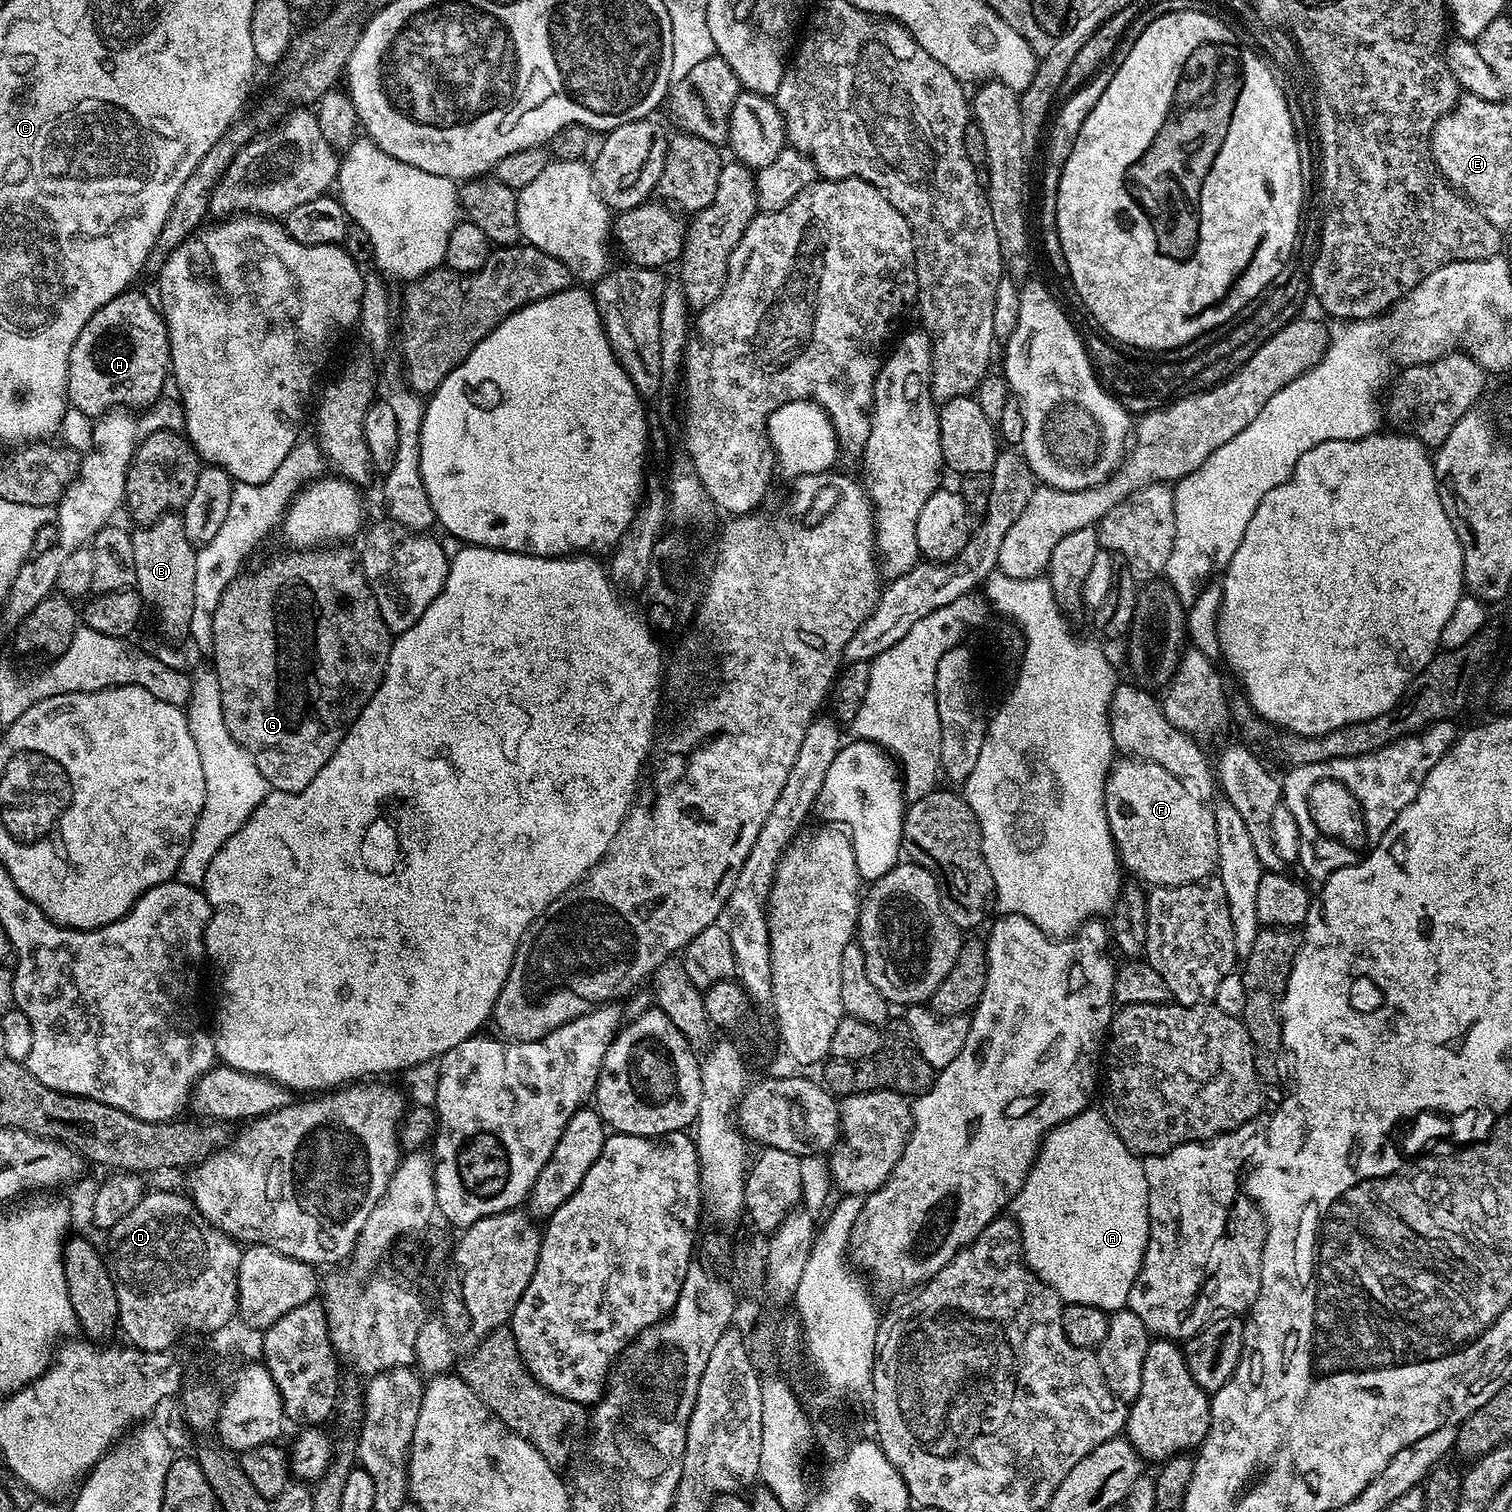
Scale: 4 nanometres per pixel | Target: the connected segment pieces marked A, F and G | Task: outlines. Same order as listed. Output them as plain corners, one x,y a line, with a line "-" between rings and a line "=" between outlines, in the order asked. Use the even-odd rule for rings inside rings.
1092,1111
1079,1112
1077,1116
1070,1118
1064,1124
1059,1124
1044,1137
1040,1150
1036,1153
1036,1161
1032,1163
1032,1169
1028,1171
1028,1177
1024,1180
1022,1190
1018,1190
1016,1199
1010,1205
1010,1216
1015,1220
1020,1231
1022,1259
1038,1279
1047,1284
1049,1288
1054,1289
1064,1304
1094,1306
1111,1314
1121,1311
1127,1305
1130,1286
1136,1280
1136,1275
1140,1272
1144,1261
1144,1251
1148,1245
1148,1187
1141,1157
1134,1155
1121,1142
1116,1131
1110,1126
1110,1122
1104,1117
1103,1111
=
1135,758
1120,759
1113,763
1104,783
1104,813
1123,871
1145,880
1140,882
1148,886
1174,888
1207,881
1216,866
1216,817
1213,809
1207,808
1200,801
1203,799
1191,792
1184,781
1174,778
1170,770
1162,770
1162,766
=
321,546
315,550
284,550
281,556
265,562
253,572
245,571
236,576
226,586
218,608
213,614
213,644
210,657
216,665
214,671
218,686
222,690
222,718
226,718
226,730
254,758
254,766
262,770
262,778
277,792
301,792
314,782
316,775
330,762
334,750
342,742
344,735
350,731
352,724
362,714
362,710
374,698
378,686
384,681
384,671
388,665
388,655
392,649
393,637
388,631
386,622
378,610
376,595
368,585
364,569
360,567
357,553
351,552
348,546

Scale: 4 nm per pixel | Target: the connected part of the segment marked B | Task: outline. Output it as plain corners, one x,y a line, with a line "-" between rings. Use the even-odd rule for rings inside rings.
167,512
152,524
137,527
132,532
134,546
135,587
149,605
156,607
160,628
172,642
189,635
194,614
194,576
197,549
186,534
183,515
-
152,603
152,604
151,604

